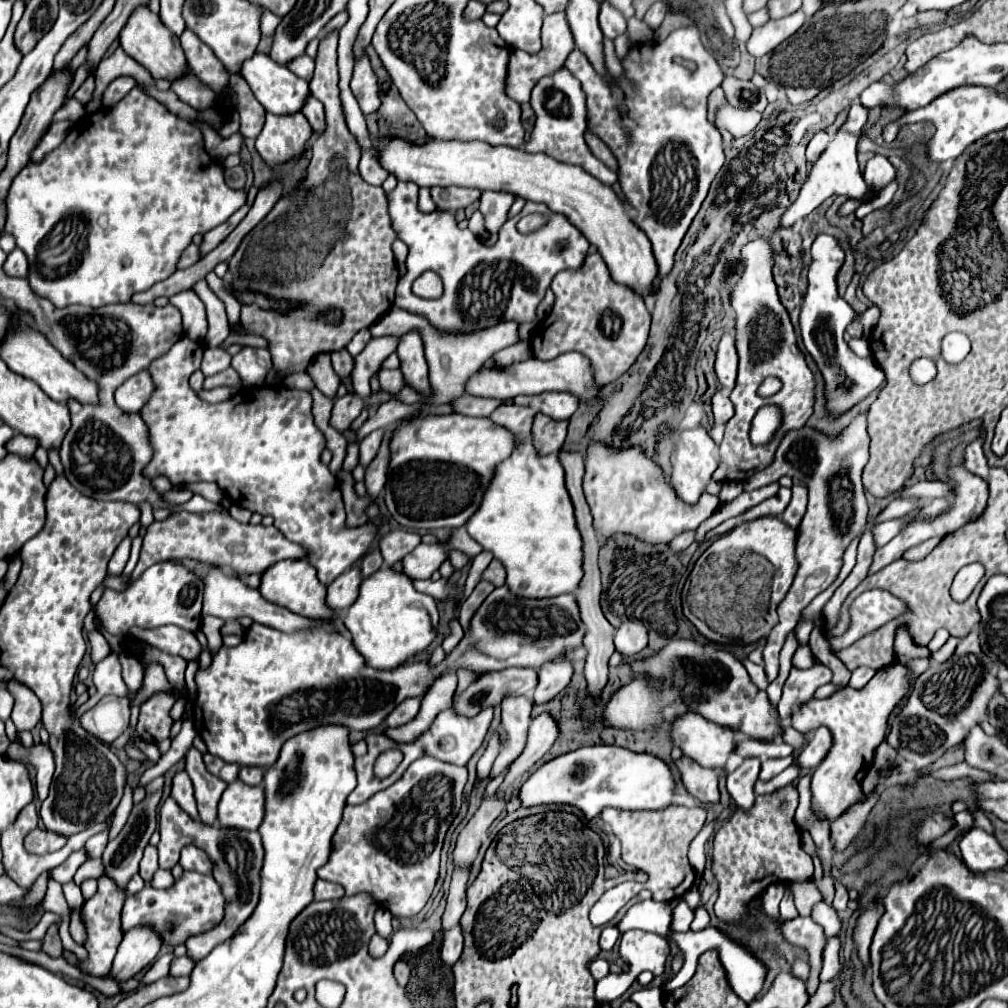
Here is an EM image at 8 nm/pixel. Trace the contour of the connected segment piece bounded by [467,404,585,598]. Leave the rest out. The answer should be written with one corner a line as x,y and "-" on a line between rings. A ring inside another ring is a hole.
501,404
489,418
507,430
513,430
521,438
521,446
497,466
497,478
489,486
477,514
467,522
467,532
477,540
483,550
489,550
497,560
503,562
507,570
507,586
515,596
521,598
553,598
559,594
577,592
583,580
583,538
575,522
575,508
565,488
565,470
557,454
537,456
531,446
531,422
535,410
517,404

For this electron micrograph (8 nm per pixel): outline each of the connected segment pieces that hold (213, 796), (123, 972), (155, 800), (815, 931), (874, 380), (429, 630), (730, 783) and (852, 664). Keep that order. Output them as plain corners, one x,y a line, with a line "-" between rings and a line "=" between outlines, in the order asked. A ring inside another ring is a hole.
191,748
185,756
187,760
187,774
193,782
195,788
195,800
197,800
197,808
199,808
199,818
205,824
215,824
217,822
217,804
221,800
223,790
227,788
225,782
221,782
221,778
213,776
203,760
201,760
201,752
197,748
=
141,924
125,932
123,942
119,944
119,952
113,962
113,970
109,972
109,978
87,978
87,982
103,992
103,994
117,994
119,980
127,980
135,976
139,970
143,970
147,964
155,960
163,944
163,938
159,930
153,928
153,924
=
157,792
153,796
147,796
141,804
133,806
125,828
121,830
121,834
115,840
111,840
107,844
107,848
103,852
103,862
105,862
105,868
107,868
107,876
111,876
117,882
117,886
121,886
121,888
125,888
127,882
131,880
131,876
139,872
139,862
143,858
143,848
149,844
149,838
151,838
151,834
155,832
155,826
157,826
157,804
159,804
159,800
161,800
161,792
=
793,918
787,922
779,922
783,938
799,948
805,948
809,952
809,964
811,964
811,976
806,982
808,994
816,992
819,984
819,970
821,970
821,952
825,946
825,934
819,924
815,924
811,918
=
819,234
811,246
811,256
813,256
813,262
809,264
809,286
803,296
801,316
799,316
801,336
807,352
813,356
819,372
823,374
825,400
827,400
825,408
829,416
839,418
885,382
885,372
877,366
877,362
869,358
859,358
843,340
845,328
851,322
855,322
858,317
863,330
871,332
878,322
880,310
873,305
858,316
857,312
839,296
835,276
843,264
845,254
833,236
=
381,568
361,582
359,598
347,610
343,624
349,630
355,648
363,654
367,666
375,670
395,670
435,642
439,610
435,598
417,592
405,574
=
747,758
735,772
727,774
727,790
737,808
751,810
755,804
755,782
759,778
759,760
=
903,616
865,634
853,646
835,654
845,662
849,670
855,670
857,666
869,666
873,670
881,670
883,666
893,664
893,638
895,638
897,626
901,624
899,622
901,618

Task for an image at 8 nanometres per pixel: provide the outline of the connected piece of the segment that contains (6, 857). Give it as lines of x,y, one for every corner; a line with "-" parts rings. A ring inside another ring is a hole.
27,804
27,806
19,812
17,820
1,832
1,848
3,848
3,866
5,866
5,872
7,872
7,874
9,874
9,876
19,884
19,886
31,886
31,884
33,884
33,882
35,882
35,880
37,880
45,870
51,870
53,866
59,866
59,864
61,864
61,862
65,862
73,852
83,848
85,842
91,836
109,829
112,821
113,816
109,817
103,823
92,824
84,831
70,836
65,846
57,852
42,856
33,856
33,854
29,854
29,852
23,848
23,838
25,838
25,834
27,834
29,830
33,830
33,826
37,826
39,816
37,816
37,810
35,810
35,804

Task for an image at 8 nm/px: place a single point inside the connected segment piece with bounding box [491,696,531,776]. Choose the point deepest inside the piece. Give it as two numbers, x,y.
516,709

